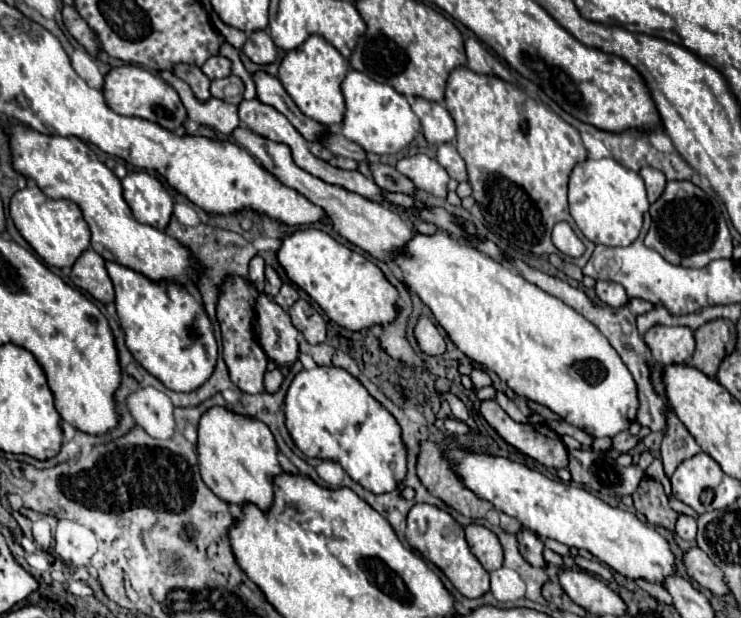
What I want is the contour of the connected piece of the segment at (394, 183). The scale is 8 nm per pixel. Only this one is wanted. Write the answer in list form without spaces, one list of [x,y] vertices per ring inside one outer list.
[[[372,164],[370,170],[372,170],[372,180],[380,188],[390,190],[390,192],[402,192],[402,194],[414,196],[414,192],[416,192],[414,184],[404,174],[400,174],[396,168],[386,166],[386,164]]]

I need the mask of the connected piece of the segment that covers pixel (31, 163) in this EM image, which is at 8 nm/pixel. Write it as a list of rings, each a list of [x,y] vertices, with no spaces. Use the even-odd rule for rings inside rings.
[[[6,124],[12,166],[18,174],[34,180],[50,198],[70,198],[82,210],[82,216],[92,232],[90,246],[104,260],[118,262],[126,268],[142,272],[152,280],[180,282],[192,280],[196,266],[190,264],[190,252],[174,238],[148,224],[134,220],[128,204],[122,198],[122,184],[96,154],[76,136],[46,136],[24,124]]]

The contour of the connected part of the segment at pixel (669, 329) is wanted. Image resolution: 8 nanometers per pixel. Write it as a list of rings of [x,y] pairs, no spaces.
[[[652,326],[644,342],[650,348],[652,360],[662,366],[686,364],[694,354],[694,334],[686,326]]]

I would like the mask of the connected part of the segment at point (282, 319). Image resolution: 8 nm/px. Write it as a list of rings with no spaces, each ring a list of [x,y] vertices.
[[[264,292],[256,300],[256,318],[260,324],[260,346],[268,358],[276,360],[278,366],[290,366],[296,362],[298,330],[290,322],[290,316]]]

